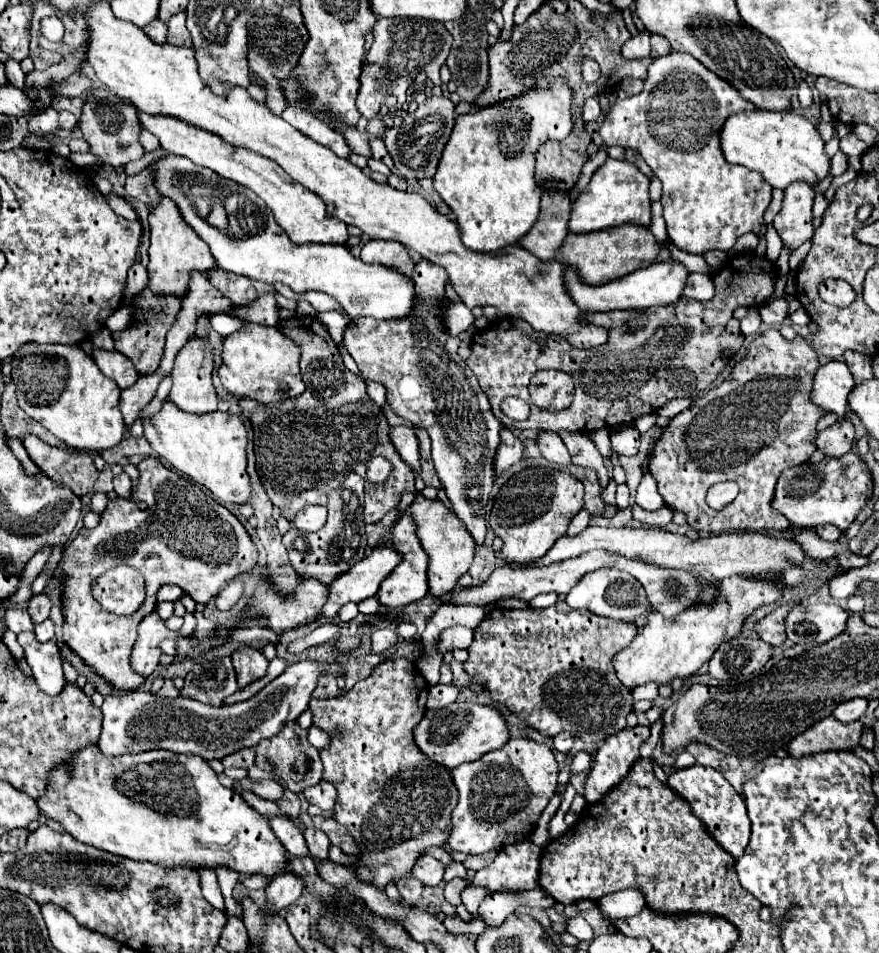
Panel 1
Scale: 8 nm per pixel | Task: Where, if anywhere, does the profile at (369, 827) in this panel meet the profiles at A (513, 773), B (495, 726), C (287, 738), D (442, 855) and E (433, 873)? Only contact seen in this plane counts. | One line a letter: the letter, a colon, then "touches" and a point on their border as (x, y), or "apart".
A: touches (455, 805)
B: touches (420, 748)
C: touches (321, 764)
D: touches (432, 846)
E: touches (416, 862)

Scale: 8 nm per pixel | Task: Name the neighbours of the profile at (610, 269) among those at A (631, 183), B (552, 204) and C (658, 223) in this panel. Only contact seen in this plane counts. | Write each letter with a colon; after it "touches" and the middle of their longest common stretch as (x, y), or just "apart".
A: touches (608, 228)
B: touches (560, 246)
C: touches (655, 236)

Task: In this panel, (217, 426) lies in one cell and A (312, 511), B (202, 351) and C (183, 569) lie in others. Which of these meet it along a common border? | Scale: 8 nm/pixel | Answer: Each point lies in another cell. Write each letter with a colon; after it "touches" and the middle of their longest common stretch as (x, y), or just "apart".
A: apart
B: touches (188, 412)
C: touches (166, 464)

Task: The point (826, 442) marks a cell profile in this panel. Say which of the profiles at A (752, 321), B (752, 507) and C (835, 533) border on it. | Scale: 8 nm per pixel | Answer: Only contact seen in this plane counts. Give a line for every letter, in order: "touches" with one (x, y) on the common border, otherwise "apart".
A: apart
B: touches (815, 439)
C: apart

